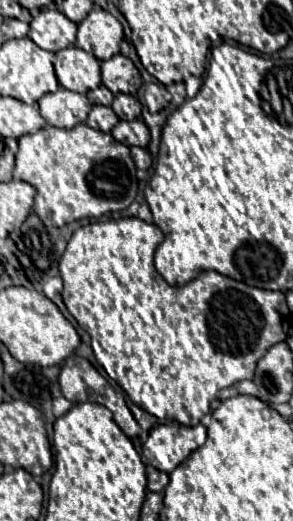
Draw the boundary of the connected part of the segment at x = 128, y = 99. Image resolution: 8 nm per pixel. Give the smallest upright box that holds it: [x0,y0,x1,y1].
[113,93,141,119]

